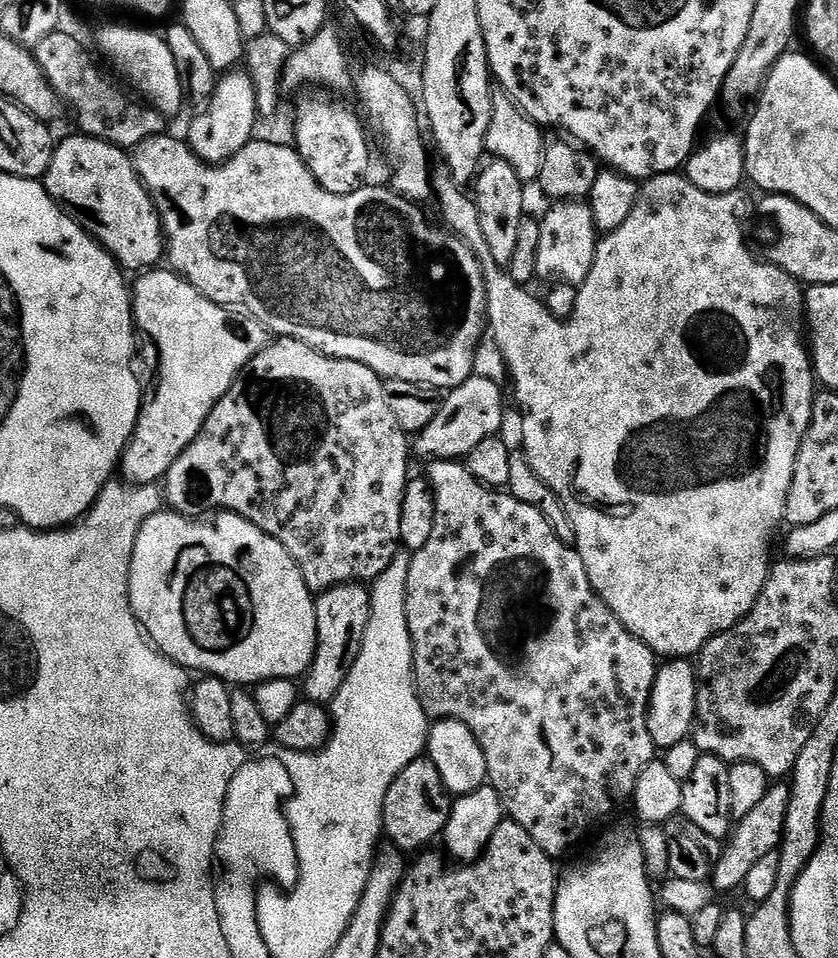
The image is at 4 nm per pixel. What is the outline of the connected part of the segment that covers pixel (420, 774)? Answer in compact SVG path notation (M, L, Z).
M421 758L410 762L410 766L406 766L406 770L394 778L390 790L386 790L382 832L386 840L388 836L387 843L393 848L399 848L404 854L415 853L431 845L428 843L443 833L450 818L452 802L453 797L446 790L442 776L438 774L432 760Z

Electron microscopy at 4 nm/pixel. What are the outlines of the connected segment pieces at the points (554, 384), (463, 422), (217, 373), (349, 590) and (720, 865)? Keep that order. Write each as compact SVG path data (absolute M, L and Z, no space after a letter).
M440 170L440 173L435 173L432 176L432 191L434 193L435 203L440 203L440 212L444 215L444 221L442 221L443 227L451 232L452 235L458 237L472 251L474 258L478 262L478 266L482 270L484 301L486 302L486 328L490 333L490 340L492 336L497 350L504 355L504 364L508 367L509 374L512 375L512 388L516 391L516 404L520 407L520 432L524 435L522 451L528 460L530 470L534 470L534 474L538 474L538 478L542 478L542 482L546 482L546 486L550 486L550 490L560 499L560 505L566 510L568 520L572 524L574 547L576 553L580 555L582 562L586 566L586 574L590 578L592 589L596 592L597 596L602 598L605 606L615 614L618 622L622 622L622 626L626 626L626 630L630 630L630 634L634 634L634 638L642 641L651 652L656 653L657 657L695 657L710 637L730 630L758 602L770 571L768 551L772 548L772 535L775 534L776 527L781 527L784 524L786 494L792 481L798 446L802 442L802 438L806 434L806 430L810 424L812 402L815 400L818 391L818 381L812 371L810 352L806 347L805 333L802 331L802 325L805 323L806 317L804 314L804 292L802 291L801 281L795 280L792 276L787 276L775 264L761 262L759 259L756 261L752 257L751 250L744 245L744 219L747 216L749 219L750 216L750 200L748 204L747 198L742 194L743 191L727 192L721 196L710 194L706 190L698 190L698 186L694 186L689 182L687 175L667 172L664 176L656 176L653 180L643 181L634 210L630 210L630 218L626 218L626 222L622 222L622 226L618 226L618 230L607 233L597 243L594 266L590 266L590 274L585 278L584 283L579 285L576 294L574 314L568 320L563 321L549 314L547 303L540 301L539 304L528 293L529 289L527 287L514 283L511 275L495 262L493 255L490 254L489 247L486 246L485 236L482 235L481 219L478 218L475 199L461 185L457 184L448 175L447 171Z
M473 374L443 397L438 414L434 414L430 424L422 431L415 433L414 452L415 455L417 452L420 456L428 456L429 461L456 462L467 458L478 442L497 435L503 424L504 396L499 386L488 376Z
M164 266L145 270L135 277L131 285L132 318L141 333L152 339L160 355L160 377L156 380L156 393L152 401L143 405L140 420L124 451L122 461L123 479L130 484L156 484L174 466L178 454L198 438L210 410L218 406L220 399L239 378L242 369L270 342L270 333L260 321L240 310L233 310L223 304L210 302L189 280L177 276Z
M353 582L339 584L330 590L319 593L315 597L316 621L318 622L318 638L316 639L316 653L312 659L312 665L307 670L302 680L302 692L309 701L314 704L331 705L332 699L342 690L346 682L346 674L351 670L356 656L360 653L360 643L366 630L366 622L370 622L370 591L363 583Z
M776 782L769 787L762 802L758 802L758 806L754 806L754 810L750 810L750 814L739 817L734 831L727 837L722 851L716 857L710 884L713 884L720 892L728 892L731 888L739 889L744 883L746 874L750 874L750 866L754 866L754 862L758 862L758 858L762 858L762 854L776 852L779 849L782 830L786 822L786 806L789 802L788 784Z

